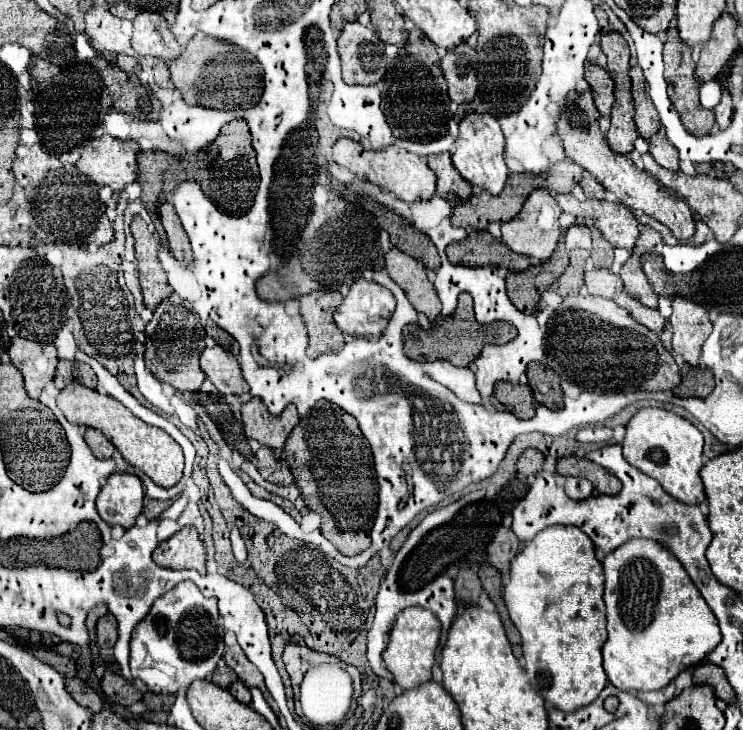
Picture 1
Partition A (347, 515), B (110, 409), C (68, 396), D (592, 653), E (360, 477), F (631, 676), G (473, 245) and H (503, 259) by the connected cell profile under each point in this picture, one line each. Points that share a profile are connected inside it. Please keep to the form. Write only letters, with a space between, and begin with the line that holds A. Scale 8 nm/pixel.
A E
B C
D
F
G H

